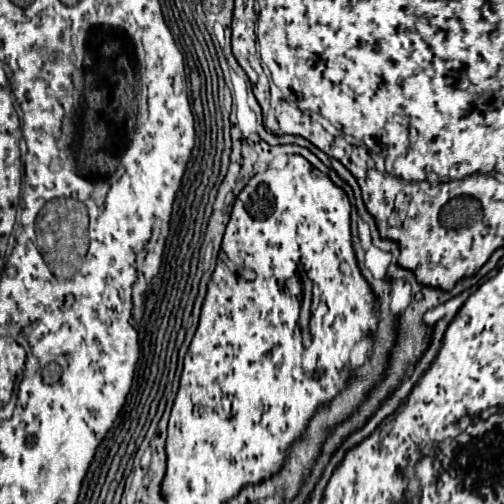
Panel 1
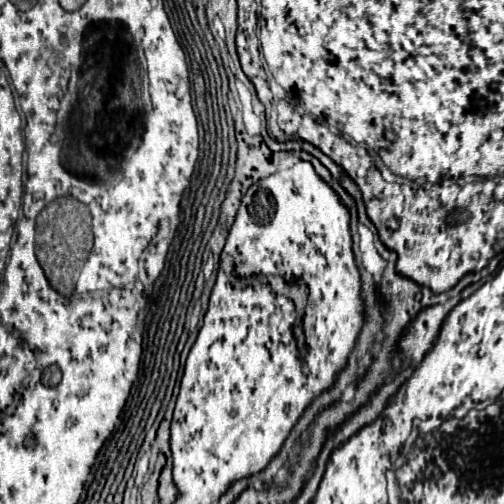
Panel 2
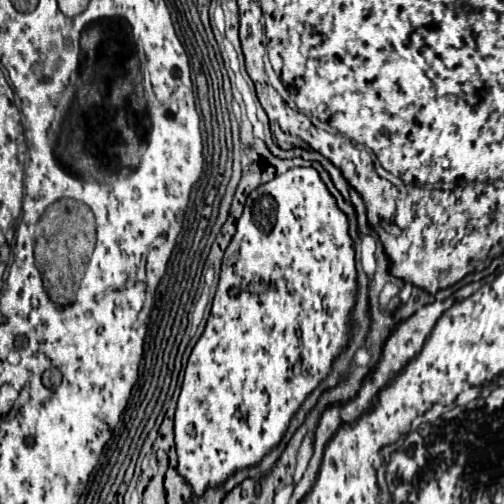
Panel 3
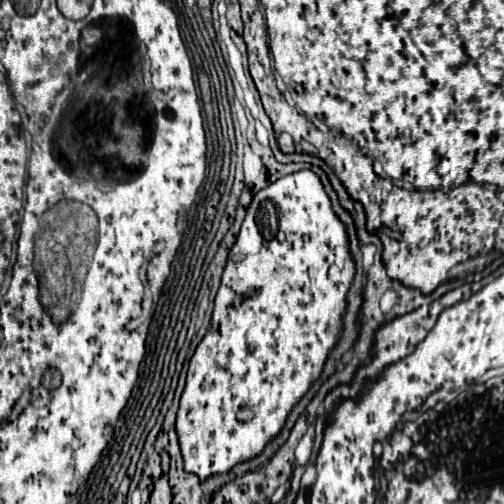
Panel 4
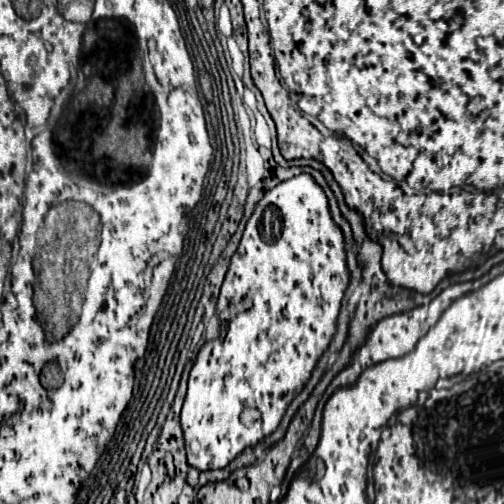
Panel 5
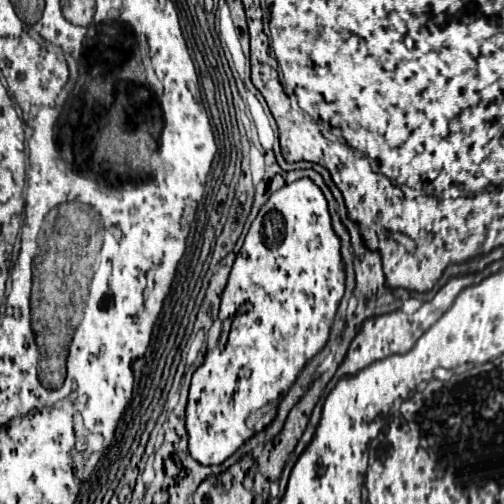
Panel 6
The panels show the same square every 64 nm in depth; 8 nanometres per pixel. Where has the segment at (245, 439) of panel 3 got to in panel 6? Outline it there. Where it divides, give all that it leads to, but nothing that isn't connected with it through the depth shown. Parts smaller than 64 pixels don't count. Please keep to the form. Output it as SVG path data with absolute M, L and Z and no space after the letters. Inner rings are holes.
M300 178L276 190L254 218L222 292L220 318L230 322L226 342L206 352L204 364L196 368L190 382L186 432L188 452L196 462L202 466L218 466L246 440L272 424L280 400L288 394L300 370L326 346L332 320L344 296L344 284L346 274L340 256L340 238L332 230L322 190L310 178ZM250 412L260 412L254 424L248 424Z

